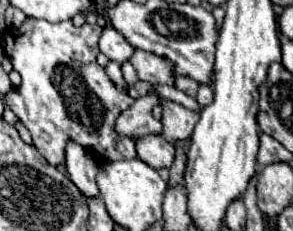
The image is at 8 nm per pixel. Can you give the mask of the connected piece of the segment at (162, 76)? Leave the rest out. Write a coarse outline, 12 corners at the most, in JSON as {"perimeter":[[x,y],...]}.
{"perimeter":[[136,49],[130,63],[142,81],[174,85],[168,59]]}

